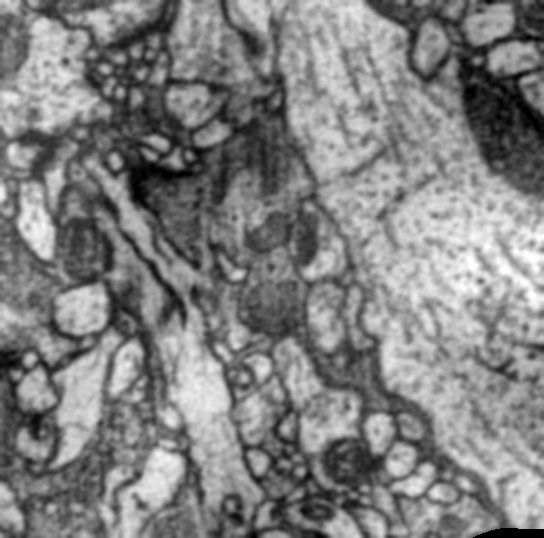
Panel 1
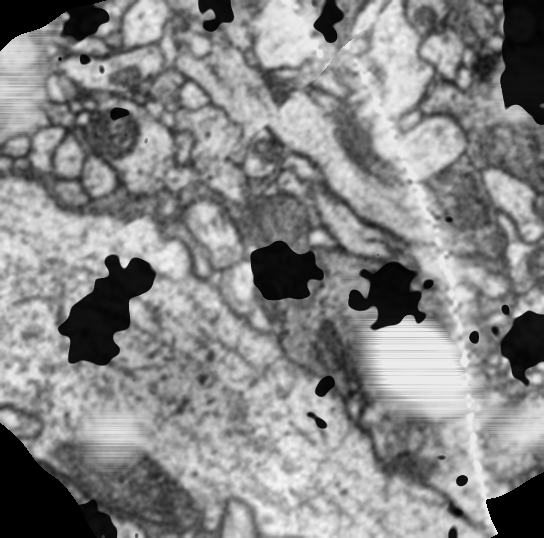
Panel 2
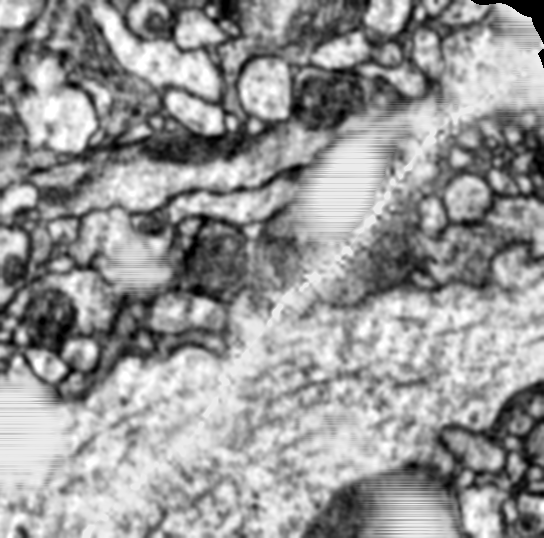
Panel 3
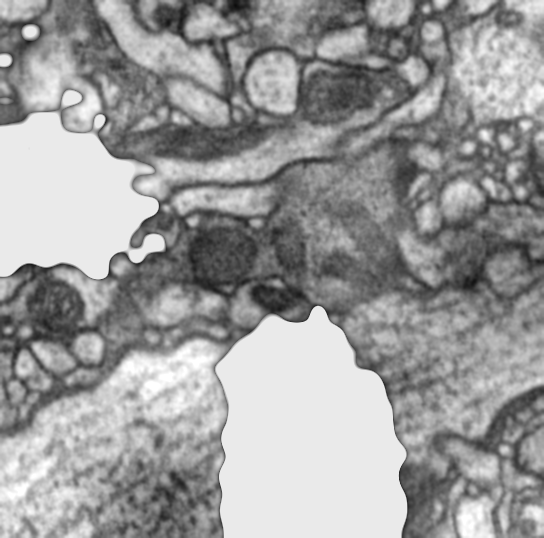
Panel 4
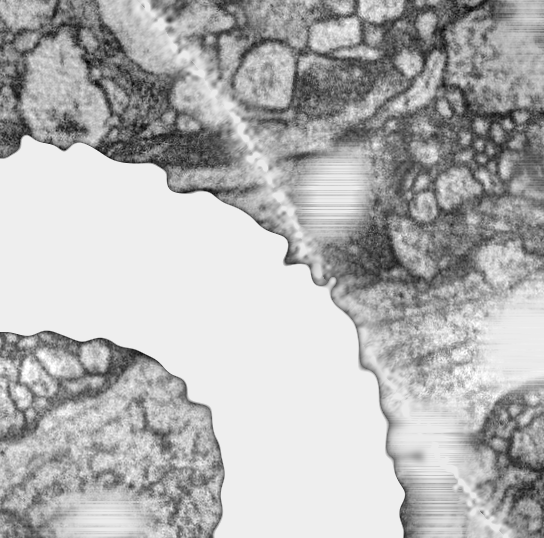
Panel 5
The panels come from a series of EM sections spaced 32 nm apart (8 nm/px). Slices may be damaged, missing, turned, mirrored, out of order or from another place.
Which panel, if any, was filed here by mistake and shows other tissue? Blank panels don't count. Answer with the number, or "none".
none

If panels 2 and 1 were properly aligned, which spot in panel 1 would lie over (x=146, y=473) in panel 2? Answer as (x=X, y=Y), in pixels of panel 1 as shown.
(x=490, y=136)

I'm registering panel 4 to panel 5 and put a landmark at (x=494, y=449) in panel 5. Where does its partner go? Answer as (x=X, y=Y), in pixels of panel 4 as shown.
(x=501, y=456)

